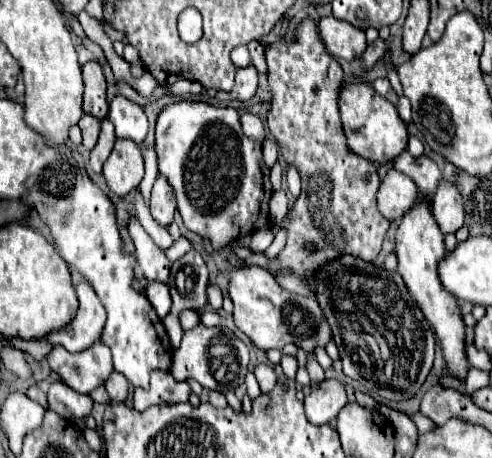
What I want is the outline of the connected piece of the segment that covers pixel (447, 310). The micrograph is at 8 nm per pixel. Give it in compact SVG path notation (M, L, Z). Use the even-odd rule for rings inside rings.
M418 201L404 217L396 231L396 255L398 255L398 273L402 275L416 307L424 313L426 321L430 323L436 341L442 349L448 375L454 379L464 381L466 373L470 369L470 363L466 359L466 325L462 321L462 313L458 307L456 297L444 289L440 277L438 277L438 263L444 259L444 235L440 233L440 227L436 221L432 221L430 205L424 205L424 201Z

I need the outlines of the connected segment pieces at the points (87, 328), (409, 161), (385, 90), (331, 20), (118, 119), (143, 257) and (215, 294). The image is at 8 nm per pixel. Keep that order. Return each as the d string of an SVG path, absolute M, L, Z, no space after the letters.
M78 283L76 287L80 309L70 325L60 331L54 331L46 337L46 341L54 345L62 345L68 351L82 351L94 345L104 329L104 307L96 297L96 291L90 283Z
M404 151L400 157L396 157L394 167L398 171L402 171L404 175L408 175L418 185L418 191L420 191L422 199L428 201L428 203L432 201L440 181L444 179L440 169L438 169L438 165L430 157L426 157L426 155L416 159L408 151Z
M382 77L382 79L376 79L376 81L372 83L372 87L376 89L376 93L378 93L378 95L382 95L382 97L390 99L392 103L398 103L398 95L392 91L392 87L390 87L390 81L388 81L386 77Z
M322 17L318 23L322 43L326 51L334 57L342 57L346 61L354 61L366 49L364 31L348 25L348 21L336 17Z
M118 95L112 99L108 119L112 119L118 139L132 139L138 145L146 139L148 133L146 113L140 105L128 101L126 97Z
M136 217L130 219L128 225L130 237L136 247L136 259L140 263L140 269L148 281L166 283L170 275L170 261L166 259L164 251L152 241L152 237L146 233L146 229L140 225Z
M209 285L207 287L208 303L215 309L218 310L222 307L223 296L221 289L217 285Z

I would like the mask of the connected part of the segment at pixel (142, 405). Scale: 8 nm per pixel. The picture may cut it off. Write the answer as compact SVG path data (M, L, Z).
M156 371L150 377L150 389L134 391L134 409L144 411L150 405L158 403L184 403L190 397L188 383L176 383L176 379L166 371Z

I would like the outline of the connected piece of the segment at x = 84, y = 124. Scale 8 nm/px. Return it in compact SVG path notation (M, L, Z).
M82 115L80 119L80 129L82 129L82 137L84 137L84 147L86 149L92 149L98 141L98 135L100 135L100 121L92 115Z

